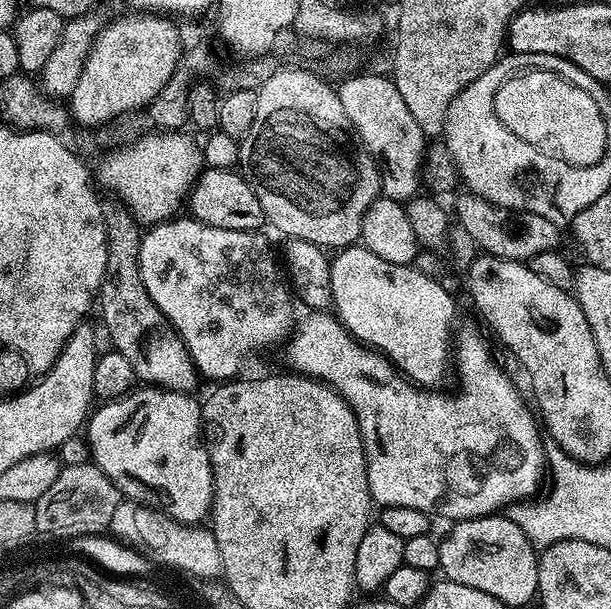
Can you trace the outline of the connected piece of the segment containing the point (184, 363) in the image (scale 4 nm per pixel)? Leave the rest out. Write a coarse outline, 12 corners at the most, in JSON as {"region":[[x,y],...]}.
{"region":[[104,198],[97,311],[140,384],[201,377],[139,277],[141,224]]}

